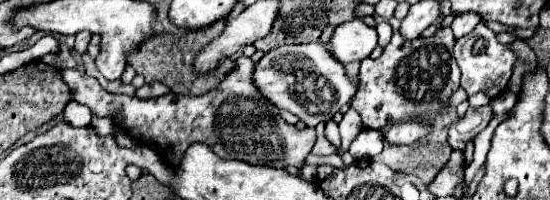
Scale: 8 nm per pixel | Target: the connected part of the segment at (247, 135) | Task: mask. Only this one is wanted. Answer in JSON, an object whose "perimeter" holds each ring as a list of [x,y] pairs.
{"perimeter":[[[240,57],[236,71],[222,81],[222,85],[200,97],[186,97],[168,93],[154,99],[136,99],[128,95],[112,95],[100,83],[76,69],[62,69],[62,79],[72,91],[72,99],[90,107],[98,117],[110,117],[116,109],[124,115],[124,131],[144,145],[154,145],[158,155],[168,165],[178,165],[190,143],[206,143],[222,159],[240,159],[250,165],[266,165],[284,169],[288,165],[302,169],[306,157],[316,143],[316,129],[298,131],[288,125],[274,103],[270,103],[254,85],[254,63]]]}

